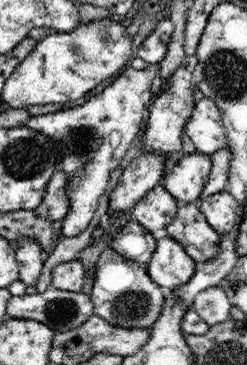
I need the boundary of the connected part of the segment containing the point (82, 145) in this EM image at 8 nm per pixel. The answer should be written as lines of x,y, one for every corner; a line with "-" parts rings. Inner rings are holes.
159,62
151,63
141,71
130,66
110,81
101,93
91,97
83,105
30,116
22,125
63,141
63,158
57,166
57,173
67,171
73,175
73,180
69,184
71,209
62,218
62,236
77,236
93,220
99,200
111,180
111,174
119,168
121,158
125,156
141,128
147,103
153,94
151,86
158,80

